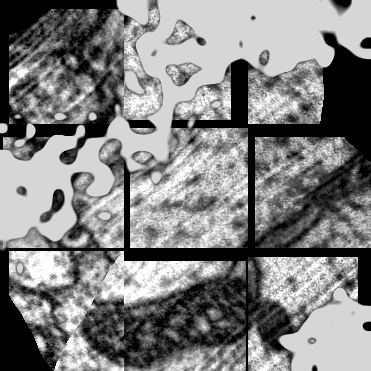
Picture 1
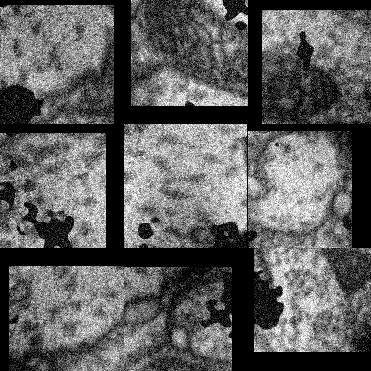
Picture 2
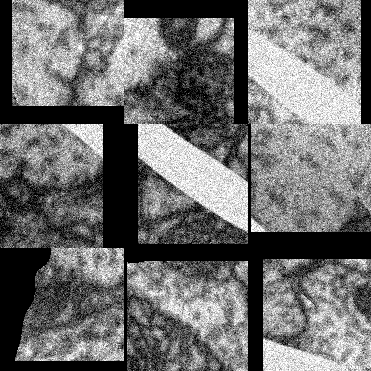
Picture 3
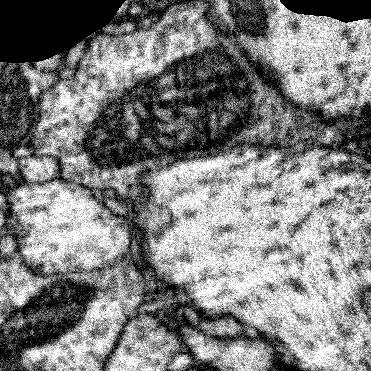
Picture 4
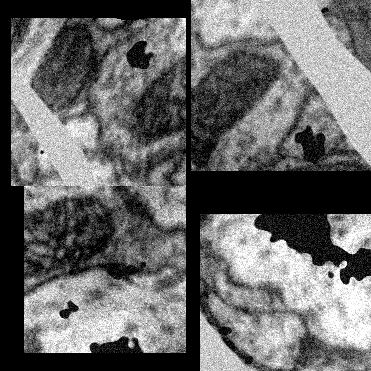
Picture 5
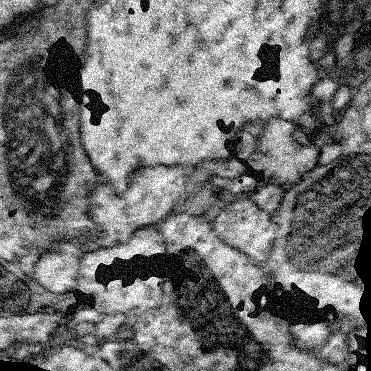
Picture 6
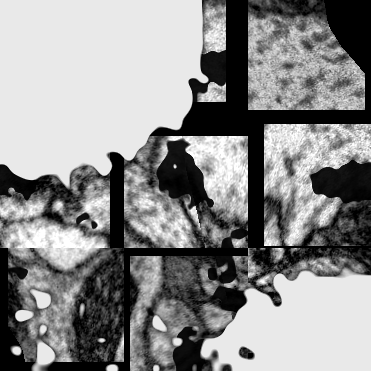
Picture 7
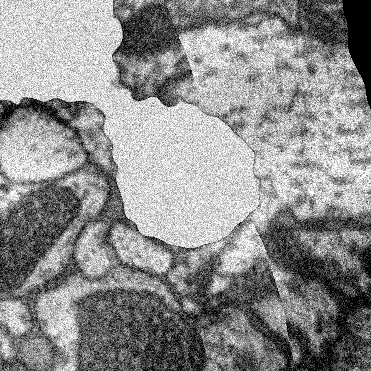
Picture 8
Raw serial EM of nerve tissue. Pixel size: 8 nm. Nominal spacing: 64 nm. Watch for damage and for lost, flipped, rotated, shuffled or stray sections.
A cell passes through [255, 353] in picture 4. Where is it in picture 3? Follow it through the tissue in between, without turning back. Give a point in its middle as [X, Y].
[159, 197]

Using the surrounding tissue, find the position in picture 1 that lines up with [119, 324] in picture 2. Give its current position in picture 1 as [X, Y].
[127, 23]

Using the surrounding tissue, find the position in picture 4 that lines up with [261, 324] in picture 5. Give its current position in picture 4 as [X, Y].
[232, 339]

